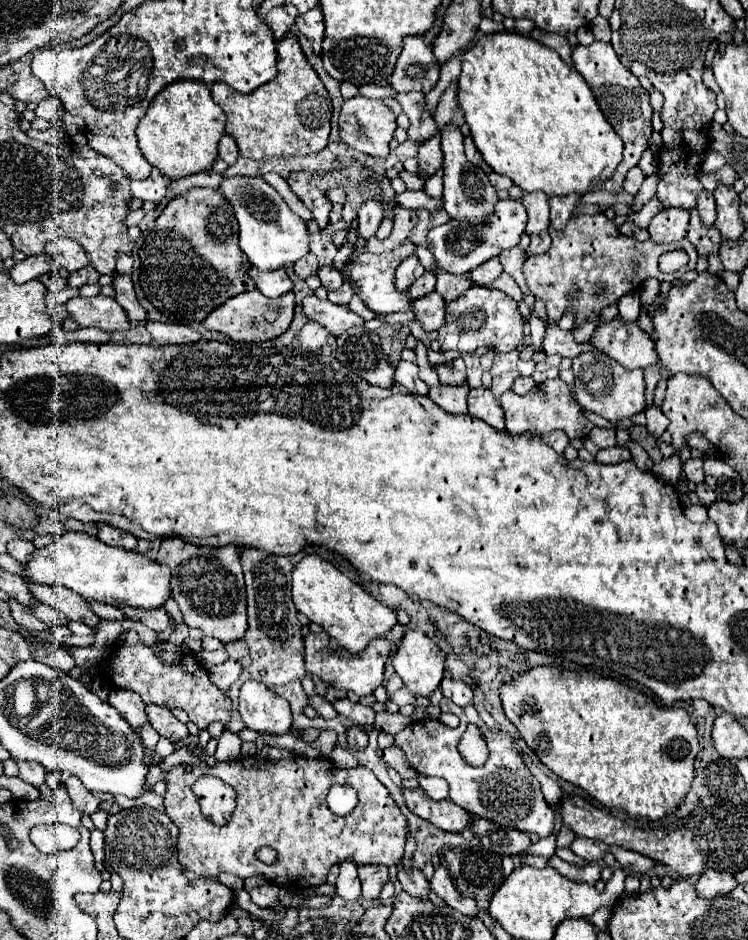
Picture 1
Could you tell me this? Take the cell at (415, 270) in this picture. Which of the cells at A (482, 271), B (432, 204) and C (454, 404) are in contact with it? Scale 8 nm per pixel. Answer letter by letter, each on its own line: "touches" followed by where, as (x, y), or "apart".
A: apart
B: apart
C: apart

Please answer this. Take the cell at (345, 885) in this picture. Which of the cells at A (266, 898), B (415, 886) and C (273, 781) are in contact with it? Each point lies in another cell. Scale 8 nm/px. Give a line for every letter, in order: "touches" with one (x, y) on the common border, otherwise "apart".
A: apart
B: apart
C: touches (350, 862)

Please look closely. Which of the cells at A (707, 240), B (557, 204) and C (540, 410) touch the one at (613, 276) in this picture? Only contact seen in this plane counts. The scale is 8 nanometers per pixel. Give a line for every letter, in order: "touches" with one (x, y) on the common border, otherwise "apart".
A: touches (693, 246)
B: touches (562, 229)
C: apart

